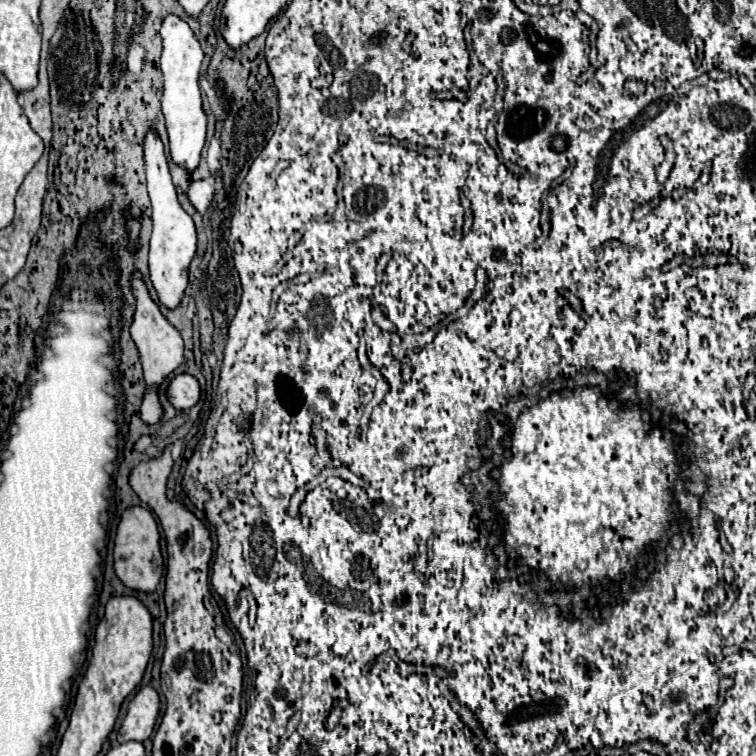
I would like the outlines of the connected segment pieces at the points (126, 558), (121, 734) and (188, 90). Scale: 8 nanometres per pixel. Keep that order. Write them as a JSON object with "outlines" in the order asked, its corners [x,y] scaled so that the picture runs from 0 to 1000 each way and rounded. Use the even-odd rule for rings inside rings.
{"outlines":[[[[172,669],[164,675],[151,714],[151,754],[153,762],[175,780],[204,783],[217,754],[212,730],[212,704],[198,675],[188,669]]],[[[188,907],[177,918],[177,923],[169,929],[167,947],[156,966],[156,981],[196,979],[196,974],[204,966],[209,939],[212,939],[212,926],[209,926],[206,913],[201,907]]],[[[222,19],[214,26],[212,37],[214,48],[214,74],[212,74],[212,90],[214,90],[214,106],[217,106],[217,124],[214,124],[214,148],[220,156],[220,169],[225,180],[225,206],[228,212],[246,222],[257,225],[265,214],[265,201],[272,188],[272,151],[267,146],[267,124],[262,114],[265,87],[270,79],[270,69],[265,56],[259,53],[251,34],[233,19]]]]}

